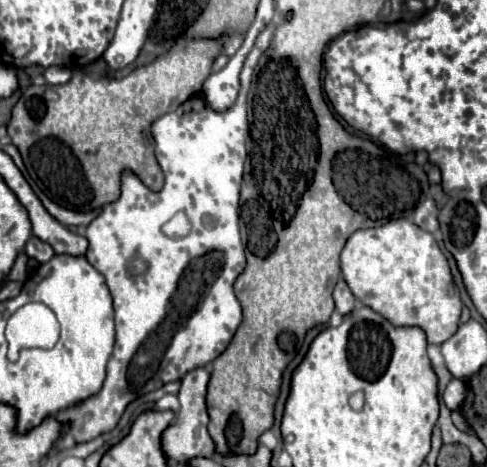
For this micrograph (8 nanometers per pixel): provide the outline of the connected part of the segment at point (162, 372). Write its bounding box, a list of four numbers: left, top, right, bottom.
[55,22,277,444]

